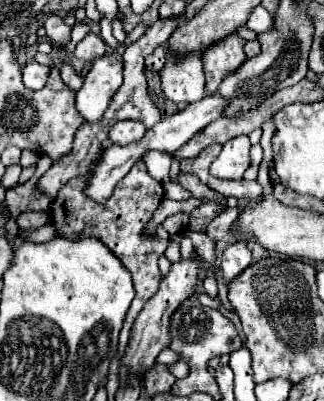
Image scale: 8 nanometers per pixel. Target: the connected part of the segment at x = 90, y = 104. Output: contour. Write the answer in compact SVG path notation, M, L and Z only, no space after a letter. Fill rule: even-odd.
M104 54L98 58L84 78L84 86L76 92L76 108L86 122L100 122L112 94L122 86L122 62Z

